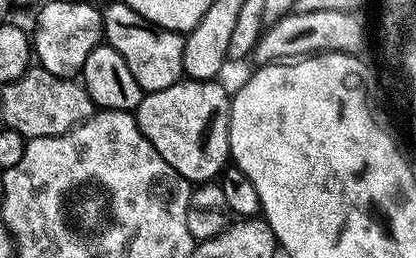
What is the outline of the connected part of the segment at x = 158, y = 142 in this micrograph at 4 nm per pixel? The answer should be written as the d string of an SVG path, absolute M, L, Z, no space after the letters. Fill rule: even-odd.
M182 79L171 87L163 87L163 91L145 93L141 102L137 104L135 116L137 126L143 131L143 135L179 171L179 175L190 183L209 183L220 178L226 168L229 156L229 106L231 104L230 90L221 86L220 80L195 81Z

